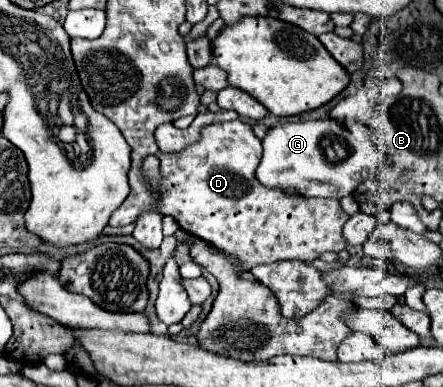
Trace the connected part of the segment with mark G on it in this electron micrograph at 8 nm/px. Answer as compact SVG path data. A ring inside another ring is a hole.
M298 121L272 127L262 139L262 159L256 177L264 187L282 189L302 197L342 199L368 179L370 167L380 165L382 153L370 143L356 139L344 125L324 121Z

